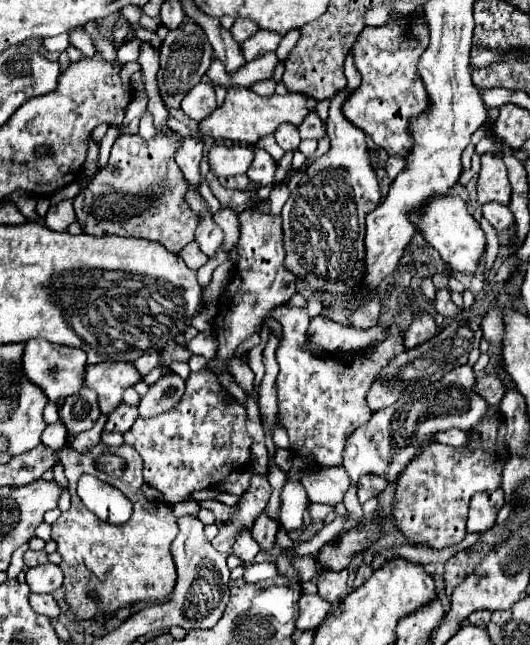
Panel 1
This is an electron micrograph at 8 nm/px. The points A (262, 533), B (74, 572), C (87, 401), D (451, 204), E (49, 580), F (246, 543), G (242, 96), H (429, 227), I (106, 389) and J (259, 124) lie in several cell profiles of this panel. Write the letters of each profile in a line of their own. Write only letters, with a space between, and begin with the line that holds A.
A
B
C
D H
E
F
G J
I

